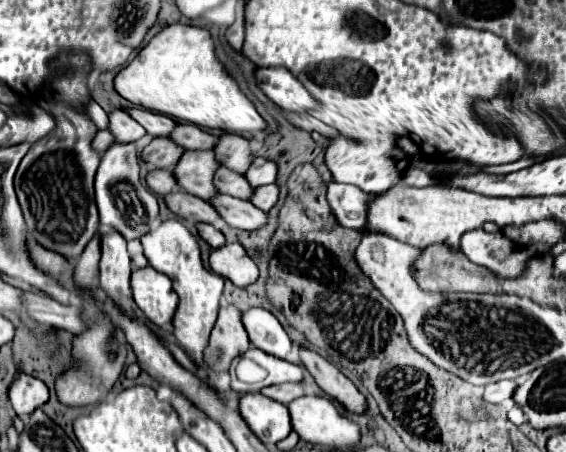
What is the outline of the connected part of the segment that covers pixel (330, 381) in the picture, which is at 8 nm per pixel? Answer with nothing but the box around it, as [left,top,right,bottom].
[300,349,366,413]

